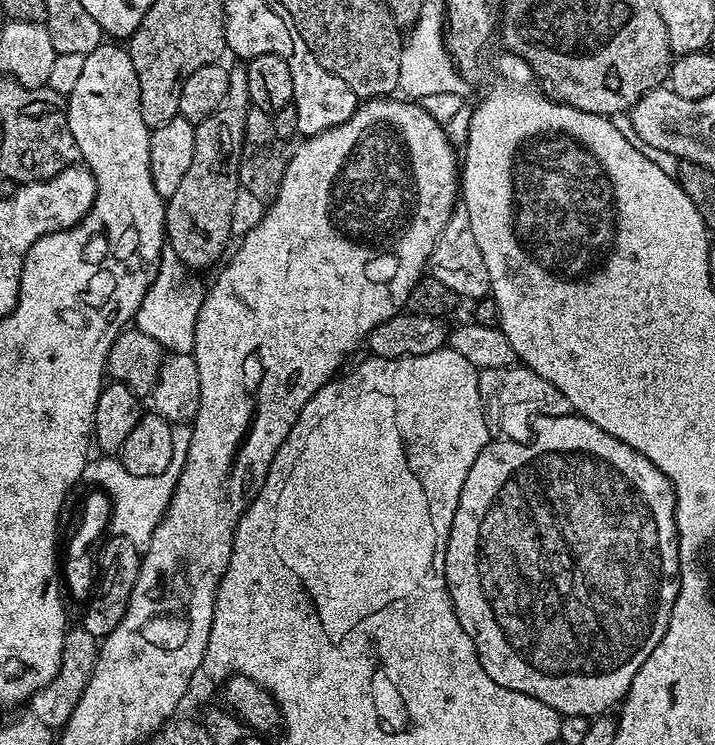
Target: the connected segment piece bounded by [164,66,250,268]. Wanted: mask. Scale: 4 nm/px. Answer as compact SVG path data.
M234 66L228 68L228 89L226 98L210 118L206 118L201 124L196 125L194 134L194 162L190 162L190 170L182 178L178 190L167 197L164 210L164 231L166 244L182 263L188 268L208 268L224 252L228 240L233 239L230 230L230 213L234 211L234 198L240 193L242 187L242 169L240 155L244 145L244 123L250 107L248 87L246 86L247 67Z

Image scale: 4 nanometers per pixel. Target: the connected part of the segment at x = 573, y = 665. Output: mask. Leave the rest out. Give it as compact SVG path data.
M575 414L539 416L534 421L534 432L535 428L536 437L529 444L520 444L524 442L516 438L496 438L484 447L482 454L478 454L478 458L474 458L474 466L470 466L470 474L466 474L466 486L462 486L458 510L454 510L454 522L450 526L450 538L446 546L446 586L454 610L458 614L458 622L462 626L462 630L466 630L466 634L470 634L470 642L474 642L474 650L478 654L478 662L482 666L482 670L486 670L486 674L490 674L493 682L498 686L506 686L506 690L514 690L536 698L559 712L561 717L578 715L595 718L615 709L623 701L630 690L630 682L634 682L634 674L638 674L638 670L642 670L642 662L646 662L646 658L650 658L654 646L658 646L658 642L662 642L662 634L666 634L666 626L670 622L670 610L674 606L676 595L680 589L680 559L676 541L676 494L673 492L672 484L666 478L666 474L659 472L654 466L654 462L650 462L638 450L626 446L626 442L618 442L618 438L606 434L606 430L598 430L598 426L594 426L594 422L590 422L586 418Z

